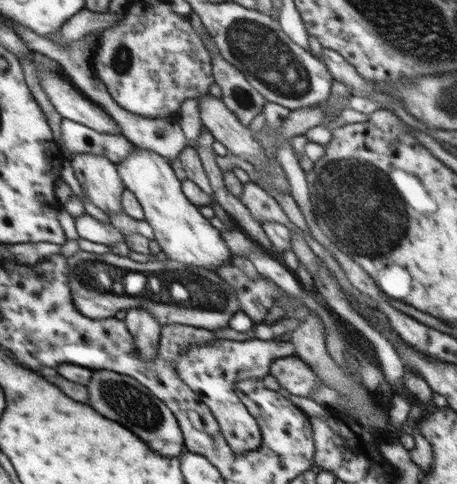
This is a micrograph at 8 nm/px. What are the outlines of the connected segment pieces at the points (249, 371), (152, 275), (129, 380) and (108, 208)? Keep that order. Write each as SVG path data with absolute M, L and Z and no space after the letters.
M289 338L286 341L216 340L213 343L190 345L176 362L177 372L202 401L209 405L209 411L221 421L222 436L233 446L235 451L246 452L256 450L261 443L261 430L257 420L245 407L241 398L235 393L235 384L239 380L263 379L269 374L270 365L284 357L295 354L294 345Z
M78 251L67 257L69 284L72 286L73 300L77 308L92 320L114 317L119 310L129 308L145 308L156 317L157 321L165 324L184 324L216 331L229 326L229 320L237 311L242 311L240 303L232 292L231 286L216 271L206 270L199 266L188 269L175 260L136 262L127 256L116 253L94 254Z
M94 369L88 384L88 392L90 392L88 404L92 408L98 408L102 416L110 416L110 420L126 424L126 428L134 428L134 432L138 432L142 440L150 440L150 444L154 444L154 452L162 452L162 456L178 457L184 450L183 432L174 412L134 377L110 370Z
M82 152L72 156L71 165L83 193L94 206L107 215L123 211L121 198L126 189L117 163L106 156Z

